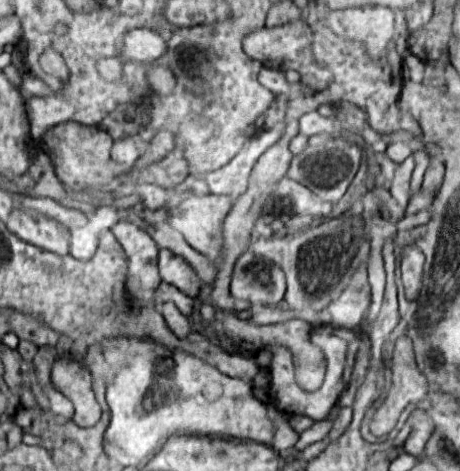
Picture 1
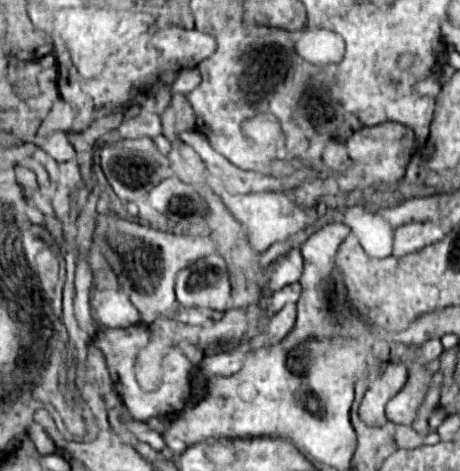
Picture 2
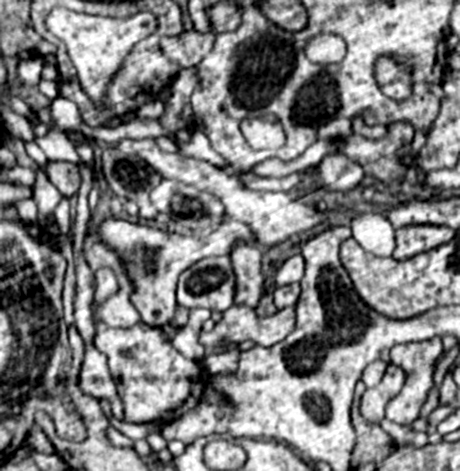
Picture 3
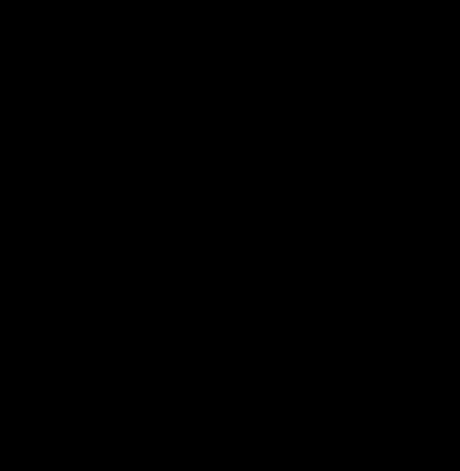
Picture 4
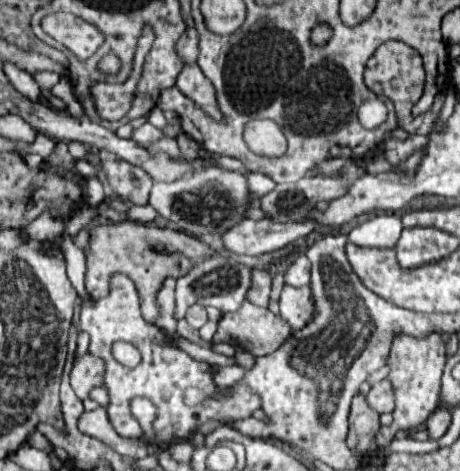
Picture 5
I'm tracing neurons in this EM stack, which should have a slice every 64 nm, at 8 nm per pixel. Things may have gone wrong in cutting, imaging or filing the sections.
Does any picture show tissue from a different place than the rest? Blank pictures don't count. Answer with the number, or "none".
none

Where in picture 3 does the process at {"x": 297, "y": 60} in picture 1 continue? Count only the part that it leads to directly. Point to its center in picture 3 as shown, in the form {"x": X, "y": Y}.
{"x": 187, "y": 50}

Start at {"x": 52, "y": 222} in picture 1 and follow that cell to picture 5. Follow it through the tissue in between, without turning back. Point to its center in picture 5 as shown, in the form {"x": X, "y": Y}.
{"x": 419, "y": 246}

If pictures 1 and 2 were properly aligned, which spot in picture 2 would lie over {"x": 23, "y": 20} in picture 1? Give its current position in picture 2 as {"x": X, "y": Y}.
{"x": 436, "y": 20}

